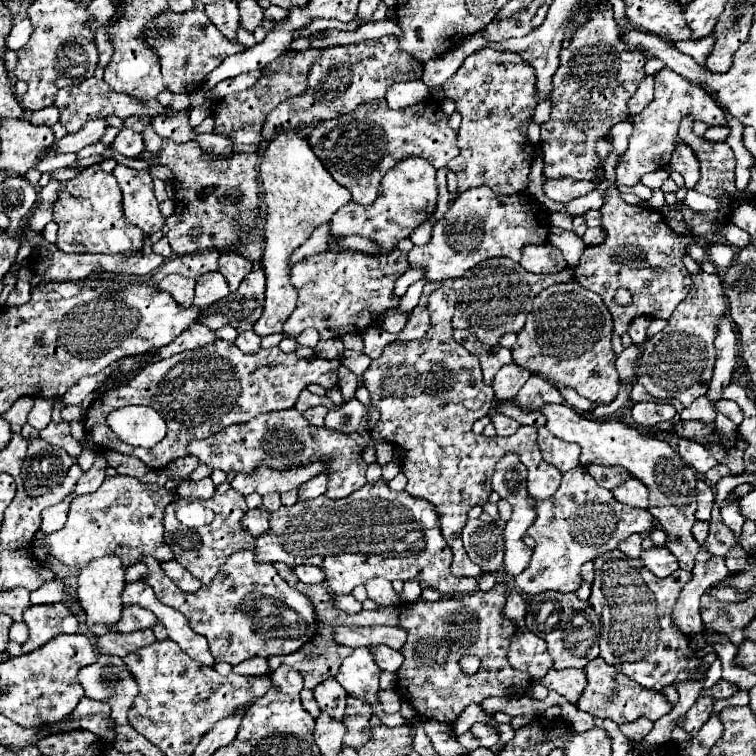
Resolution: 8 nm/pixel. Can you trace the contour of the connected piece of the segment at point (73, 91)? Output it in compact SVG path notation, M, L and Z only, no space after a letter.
M89 78L81 84L61 88L55 96L53 106L61 112L61 124L67 128L67 132L79 132L85 122L97 120L97 118L107 118L107 116L119 116L119 118L129 118L129 116L155 116L163 112L163 104L159 102L147 102L147 106L139 106L135 98L127 98L127 94L115 94L103 80Z

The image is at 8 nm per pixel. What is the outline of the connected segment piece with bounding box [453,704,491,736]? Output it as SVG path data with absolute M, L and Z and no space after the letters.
M471 704L471 706L467 706L467 708L461 712L461 716L455 720L455 724L453 724L453 734L455 734L455 736L461 736L461 734L465 734L473 724L477 724L477 722L487 722L489 718L491 718L491 716L487 716L479 704Z

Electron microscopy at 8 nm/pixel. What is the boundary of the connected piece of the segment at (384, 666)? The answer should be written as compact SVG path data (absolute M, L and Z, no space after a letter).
M371 646L371 652L375 652L375 662L379 662L381 670L397 672L403 664L403 654L391 650L389 646Z

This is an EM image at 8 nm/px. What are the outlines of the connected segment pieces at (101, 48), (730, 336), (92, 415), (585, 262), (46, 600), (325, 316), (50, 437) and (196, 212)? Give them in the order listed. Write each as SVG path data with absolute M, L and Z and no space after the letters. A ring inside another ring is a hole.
M105 26L99 28L99 32L95 34L95 46L97 46L97 52L99 52L99 66L107 66L109 58L111 58L111 42L107 38L107 30Z
M721 316L717 322L715 350L717 350L717 362L707 392L711 404L715 404L721 398L721 390L731 382L731 374L735 372L735 364L737 364L737 336L727 316Z
M219 340L199 350L181 352L171 358L149 364L127 386L101 394L87 410L87 432L99 448L117 450L121 454L137 456L147 468L161 470L175 458L183 456L183 446L191 440L209 438L219 430L247 422L263 412L293 408L301 390L309 384L321 384L327 390L339 390L337 360L323 360L317 356L299 358L295 352L285 354L279 348L259 350L257 354L243 354L235 344ZM127 404L151 406L163 414L167 422L167 436L151 450L135 448L121 442L107 426L106 417L111 410Z
M609 186L603 200L599 222L605 232L605 242L585 248L575 268L575 280L603 298L615 322L613 332L623 336L629 322L637 316L667 320L675 306L689 294L693 280L683 264L683 258L687 256L687 244L695 242L695 238L691 234L675 234L657 210L627 204L617 186ZM621 286L629 288L633 294L633 304L627 308L613 302L615 290Z
M53 578L53 582L45 582L37 590L31 592L31 604L55 604L65 598L65 584L61 578Z
M341 250L321 252L299 260L291 268L291 280L303 282L295 284L299 290L299 300L297 308L287 318L283 332L287 336L297 336L305 328L315 328L321 340L331 340L367 330L379 318L383 318L387 310L399 306L401 296L395 296L393 292L395 280L409 268L411 264L407 260L407 254L401 250L387 254L387 258L371 258L371 254Z
M51 422L47 428L43 428L39 432L39 436L47 444L53 444L57 448L63 448L71 458L79 458L81 456L81 444L71 436L69 422L61 422L61 424L53 424Z
M163 138L163 150L161 156L153 156L147 150L139 156L143 160L151 160L155 164L165 164L175 172L175 212L167 218L167 238L169 244L173 248L173 252L177 256L183 254L195 254L195 252L203 252L203 250L217 250L219 252L219 272L225 276L225 280L229 282L229 288L237 288L241 284L241 280L253 270L253 262L247 260L237 248L241 246L241 242L245 240L247 232L251 232L255 228L255 222L261 214L261 206L259 206L259 156L257 154L229 154L229 156L213 156L203 152L203 148L199 146L199 142L189 140L183 144L173 142L171 138ZM225 158L229 162L227 170L213 170L211 164L213 160Z

